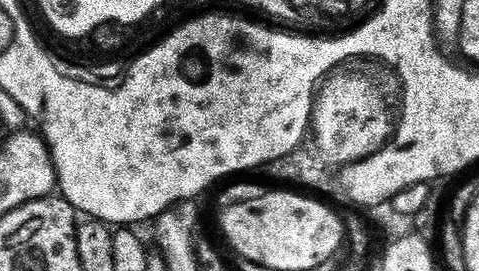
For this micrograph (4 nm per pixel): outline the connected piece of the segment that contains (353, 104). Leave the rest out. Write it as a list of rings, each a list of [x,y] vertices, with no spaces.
[[[347,74],[330,78],[331,93],[327,100],[316,99],[315,107],[311,110],[311,123],[305,137],[305,146],[300,147],[298,152],[291,152],[285,158],[266,165],[265,173],[267,172],[269,179],[288,180],[291,183],[288,185],[315,190],[311,188],[322,182],[326,168],[342,170],[359,160],[370,160],[382,153],[391,139],[385,104],[374,98],[351,100],[351,84],[353,85],[352,77]]]

